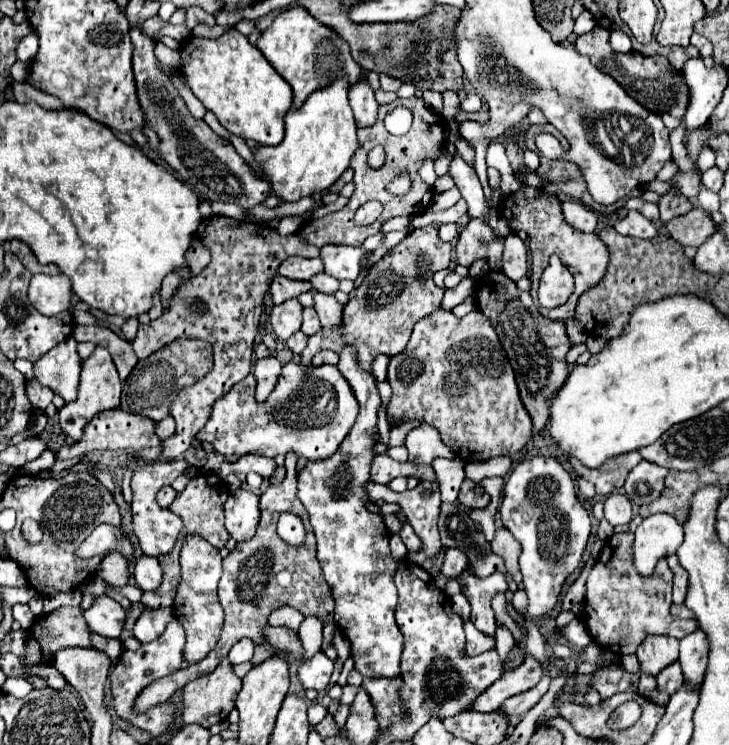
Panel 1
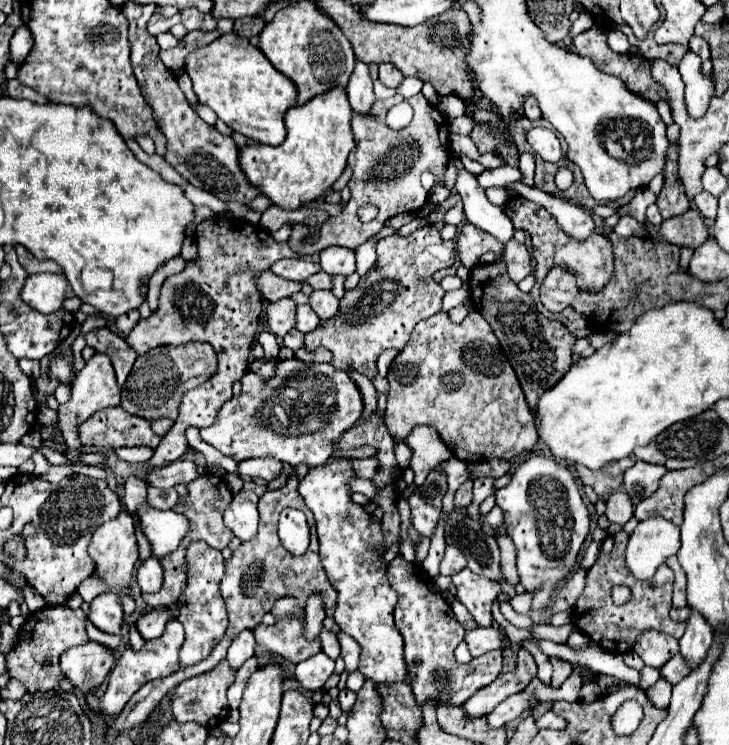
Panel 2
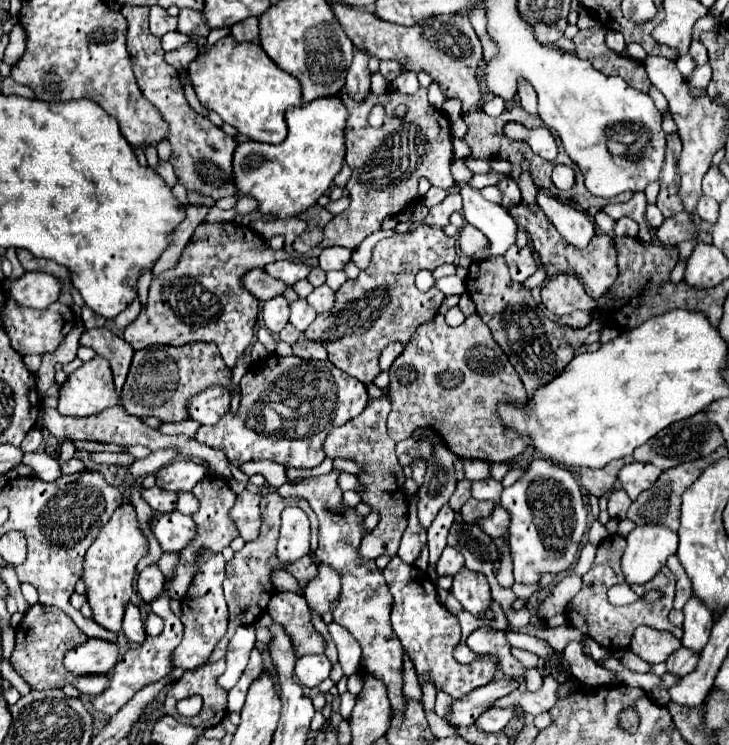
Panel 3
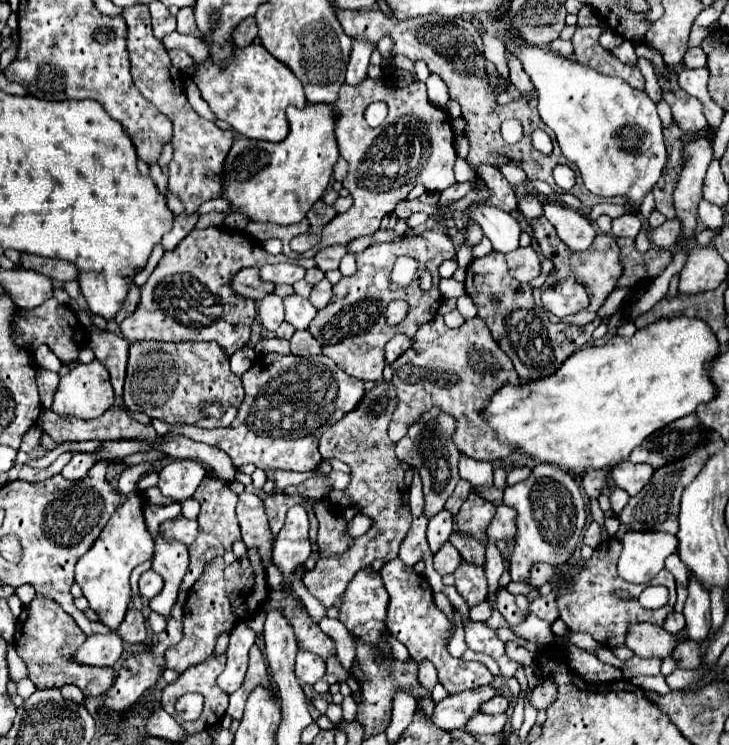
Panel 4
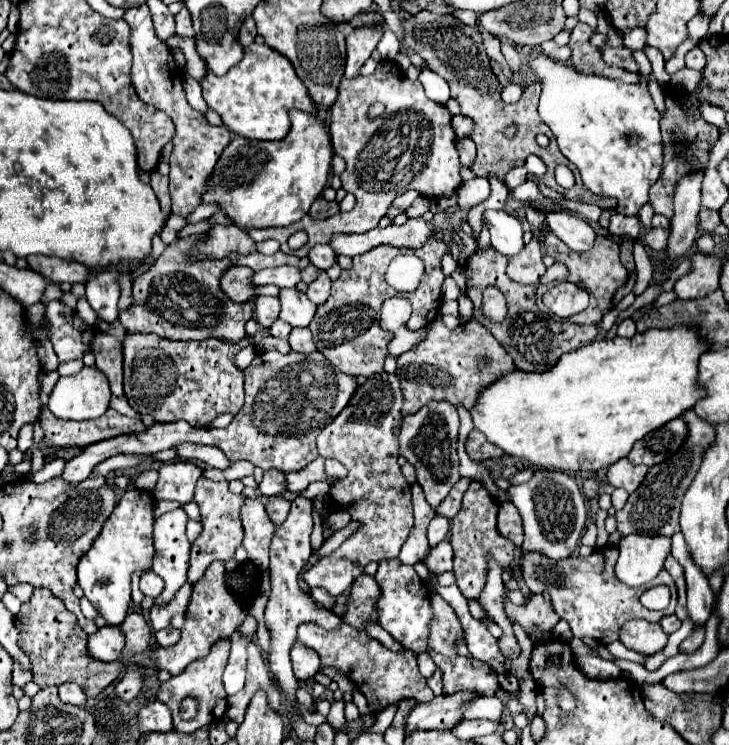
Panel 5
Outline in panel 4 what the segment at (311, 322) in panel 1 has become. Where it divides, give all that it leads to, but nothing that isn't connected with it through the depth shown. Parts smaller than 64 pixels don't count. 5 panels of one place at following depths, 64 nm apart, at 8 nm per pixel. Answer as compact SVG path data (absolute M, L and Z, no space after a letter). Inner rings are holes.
M298 294L284 298L284 308L286 308L286 322L290 322L296 330L306 330L316 316L316 308Z

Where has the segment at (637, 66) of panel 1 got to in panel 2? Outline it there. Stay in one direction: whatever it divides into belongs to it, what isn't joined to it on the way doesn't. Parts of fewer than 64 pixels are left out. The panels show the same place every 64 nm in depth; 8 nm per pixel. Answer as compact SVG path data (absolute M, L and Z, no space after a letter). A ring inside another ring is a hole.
M590 28L588 32L582 32L574 38L574 48L580 56L590 56L592 62L596 64L598 70L606 72L606 74L612 74L616 78L620 78L630 92L636 92L638 96L642 96L644 100L650 100L652 104L656 104L658 100L666 100L668 102L668 94L664 88L660 88L654 80L652 80L652 74L650 74L650 68L652 68L652 60L646 60L644 56L638 56L638 54L616 54L610 50L607 42L607 30L602 28Z

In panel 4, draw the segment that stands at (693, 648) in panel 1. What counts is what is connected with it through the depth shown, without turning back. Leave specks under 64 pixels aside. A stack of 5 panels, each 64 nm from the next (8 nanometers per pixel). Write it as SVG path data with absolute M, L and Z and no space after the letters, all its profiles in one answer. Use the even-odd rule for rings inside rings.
M690 578L688 600L682 614L686 618L686 638L692 642L704 642L710 632L710 596L694 578Z

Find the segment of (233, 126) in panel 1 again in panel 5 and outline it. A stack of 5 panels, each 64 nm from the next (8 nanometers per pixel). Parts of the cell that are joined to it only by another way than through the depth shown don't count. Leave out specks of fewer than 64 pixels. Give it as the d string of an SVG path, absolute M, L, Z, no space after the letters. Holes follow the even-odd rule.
M254 42L244 48L244 58L240 64L232 66L224 76L216 76L208 70L200 80L200 86L210 110L220 114L232 132L252 140L282 140L290 124L288 110L298 109L316 114L316 108L310 102L312 98L296 76L292 64L266 44Z

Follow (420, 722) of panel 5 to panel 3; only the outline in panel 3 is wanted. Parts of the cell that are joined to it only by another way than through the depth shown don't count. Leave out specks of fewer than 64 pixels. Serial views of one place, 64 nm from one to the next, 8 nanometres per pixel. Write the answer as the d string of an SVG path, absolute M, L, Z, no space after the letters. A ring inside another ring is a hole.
M518 676L514 680L496 680L488 688L476 688L476 692L470 692L468 696L454 702L450 712L450 724L452 726L472 726L482 712L486 712L496 700L508 696L524 682L524 676Z

